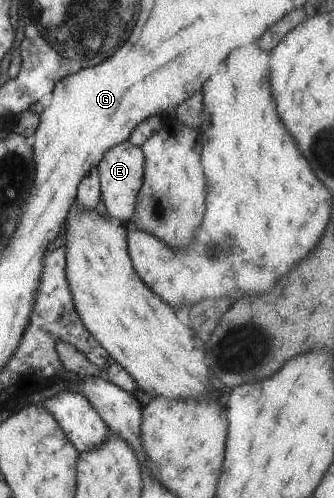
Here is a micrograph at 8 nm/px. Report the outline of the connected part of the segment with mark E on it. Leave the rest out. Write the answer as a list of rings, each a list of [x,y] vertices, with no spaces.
[[[127,139],[108,148],[97,163],[100,198],[104,203],[105,212],[118,223],[128,221],[133,214],[137,193],[142,183],[143,165],[141,147],[132,145]]]

